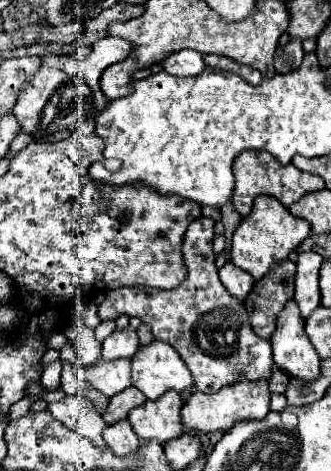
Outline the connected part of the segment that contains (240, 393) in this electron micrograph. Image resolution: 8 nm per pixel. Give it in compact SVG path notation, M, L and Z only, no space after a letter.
M240 379L234 385L228 385L220 389L214 395L206 395L200 391L194 391L190 399L182 407L182 425L188 431L202 431L202 433L214 433L214 431L230 431L238 421L260 421L270 411L270 389L266 381L248 381Z

